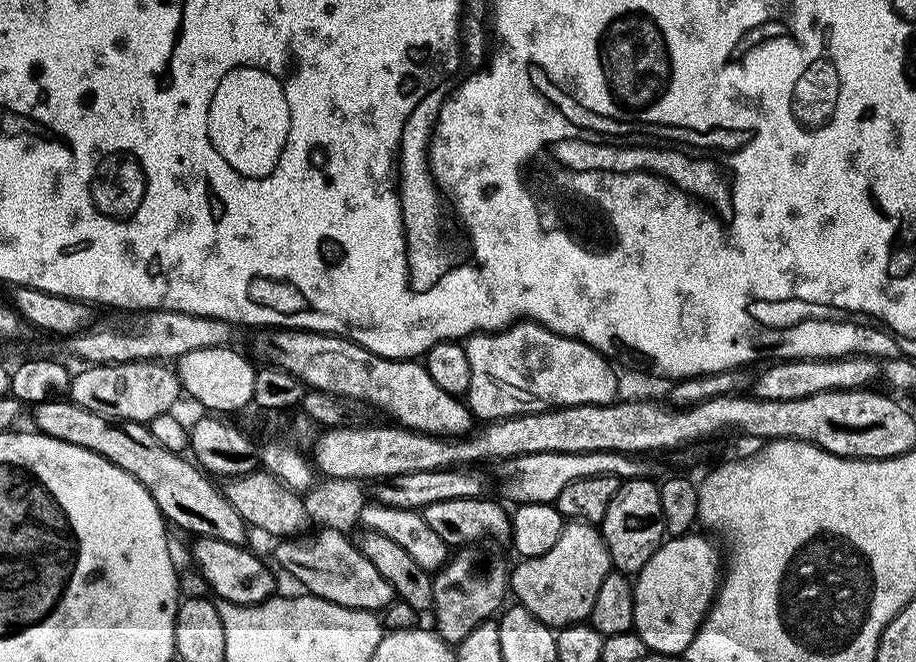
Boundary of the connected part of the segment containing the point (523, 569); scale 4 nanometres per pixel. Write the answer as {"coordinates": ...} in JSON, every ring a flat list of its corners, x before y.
{"coordinates":[[568,522,558,540,541,556,530,556,512,568,511,595,519,607,530,610,538,622,559,630,571,624,583,624,596,611,596,599,602,582,613,571,612,559,597,525]]}

